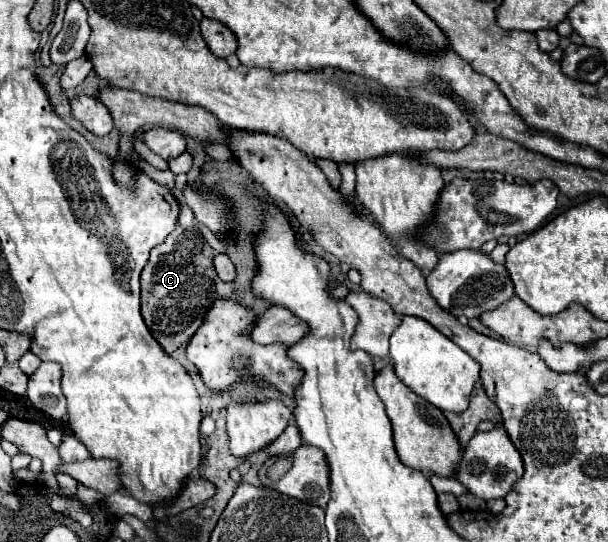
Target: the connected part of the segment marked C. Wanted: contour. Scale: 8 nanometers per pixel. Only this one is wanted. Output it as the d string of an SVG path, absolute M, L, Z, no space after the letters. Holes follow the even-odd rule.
M179 227L167 241L151 251L151 257L141 271L141 315L147 329L159 341L163 351L171 355L185 345L203 321L207 307L217 297L235 293L233 283L223 283L213 269L215 251L203 239L201 231ZM179 237L179 245L177 245ZM215 295L215 297L213 297Z

